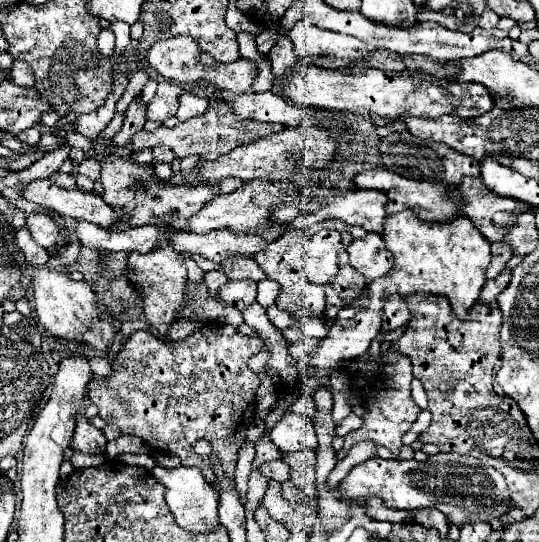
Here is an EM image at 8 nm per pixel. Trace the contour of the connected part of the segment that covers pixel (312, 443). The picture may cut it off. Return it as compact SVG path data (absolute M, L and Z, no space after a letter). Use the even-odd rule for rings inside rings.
M286 411L282 419L272 427L270 439L280 451L302 451L318 447L312 419L306 419L292 411Z

